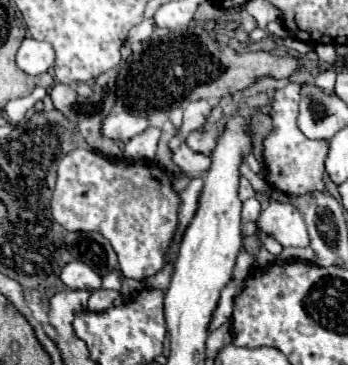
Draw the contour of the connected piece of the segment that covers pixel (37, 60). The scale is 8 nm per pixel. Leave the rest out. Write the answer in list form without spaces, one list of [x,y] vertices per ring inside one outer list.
[[[27,36],[17,50],[17,66],[27,74],[43,74],[53,66],[55,50],[49,42],[39,42]]]

